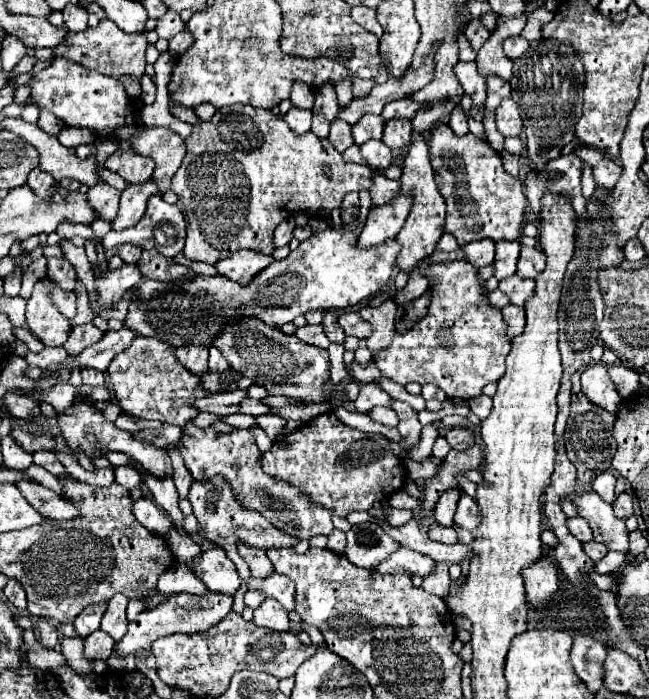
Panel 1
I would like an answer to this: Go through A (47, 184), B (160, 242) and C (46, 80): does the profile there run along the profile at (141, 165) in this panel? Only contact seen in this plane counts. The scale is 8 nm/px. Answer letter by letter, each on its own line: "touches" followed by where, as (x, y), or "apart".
A: apart
B: apart
C: touches (148, 157)

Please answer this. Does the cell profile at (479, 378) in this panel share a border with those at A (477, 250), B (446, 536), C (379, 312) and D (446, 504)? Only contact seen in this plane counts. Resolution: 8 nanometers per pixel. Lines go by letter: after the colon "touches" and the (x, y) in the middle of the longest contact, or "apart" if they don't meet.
A: touches (471, 264)
B: apart
C: touches (387, 345)
D: apart

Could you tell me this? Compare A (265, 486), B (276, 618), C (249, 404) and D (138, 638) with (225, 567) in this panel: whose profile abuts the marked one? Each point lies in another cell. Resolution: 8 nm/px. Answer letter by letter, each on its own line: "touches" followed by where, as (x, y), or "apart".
A: apart
B: apart
C: apart
D: touches (221, 593)

